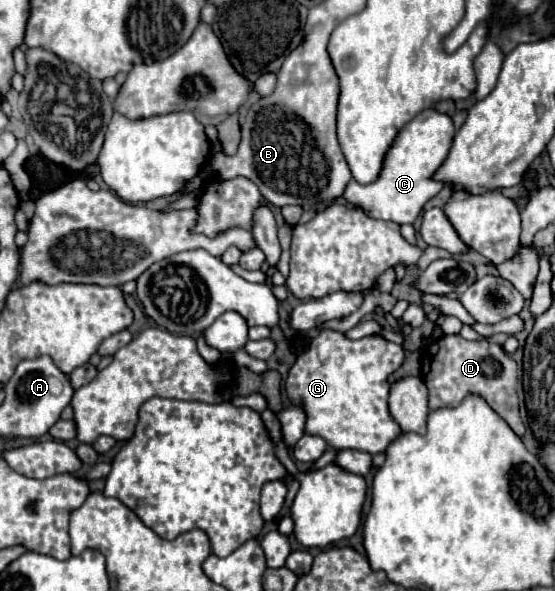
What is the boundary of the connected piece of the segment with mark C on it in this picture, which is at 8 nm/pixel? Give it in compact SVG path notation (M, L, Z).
M436 109L420 111L396 137L394 145L390 147L384 169L378 181L370 185L360 185L354 179L344 189L344 199L356 203L368 217L372 219L388 219L394 223L414 223L420 215L424 203L432 199L444 187L442 181L434 179L434 173L444 163L452 139L454 139L454 123L452 117L446 113L438 113Z

